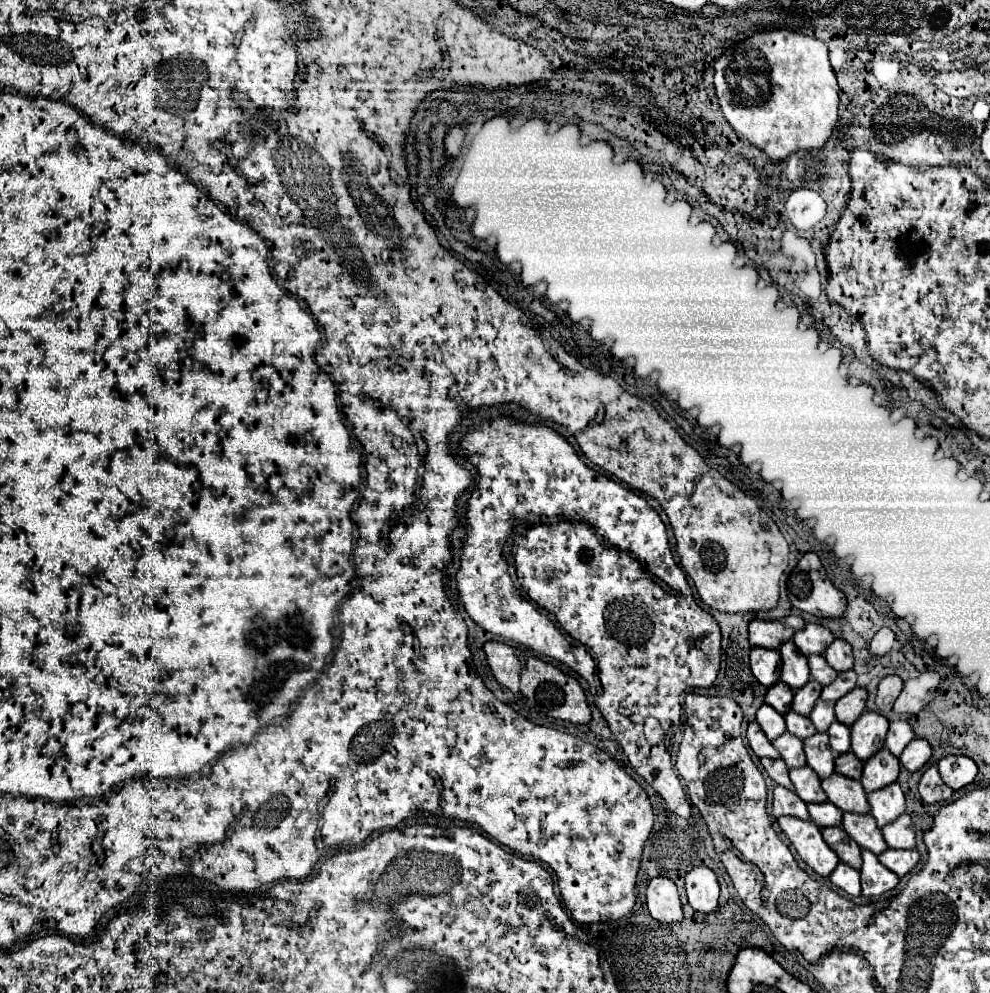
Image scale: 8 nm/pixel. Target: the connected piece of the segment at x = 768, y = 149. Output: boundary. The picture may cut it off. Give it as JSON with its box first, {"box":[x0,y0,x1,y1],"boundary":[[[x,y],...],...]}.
{"box":[715,29,839,163],"boundary":[[[775,29],[729,47],[715,63],[721,111],[735,133],[779,163],[795,151],[817,153],[837,125],[839,85],[829,65],[827,45],[815,37]]]}

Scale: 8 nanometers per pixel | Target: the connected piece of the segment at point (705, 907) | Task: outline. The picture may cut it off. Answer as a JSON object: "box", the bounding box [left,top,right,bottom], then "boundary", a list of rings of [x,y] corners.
{"box":[685,867,719,913],"boundary":[[[695,867],[685,875],[689,905],[699,913],[713,913],[719,899],[719,883],[709,867]]]}

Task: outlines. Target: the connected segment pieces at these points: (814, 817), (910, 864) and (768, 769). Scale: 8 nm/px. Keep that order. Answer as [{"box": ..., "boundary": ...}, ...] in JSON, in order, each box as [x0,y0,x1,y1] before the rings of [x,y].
[{"box":[807,803,843,827],"boundary":[[[819,803],[819,805],[807,805],[811,821],[819,827],[839,827],[843,813],[833,803]]]},{"box":[879,849,919,877],"boundary":[[[887,849],[887,851],[883,851],[879,855],[879,861],[887,869],[891,869],[899,877],[903,877],[919,863],[919,853],[917,853],[917,849],[907,849],[907,851],[903,851],[903,849]]]},{"box":[761,757,793,789],"boundary":[[[763,757],[763,759],[761,759],[761,765],[763,765],[765,773],[767,773],[777,785],[783,785],[783,787],[787,787],[787,789],[793,789],[793,783],[791,783],[791,779],[789,779],[789,769],[787,769],[787,765],[783,763],[783,759],[767,759],[767,757]]]}]

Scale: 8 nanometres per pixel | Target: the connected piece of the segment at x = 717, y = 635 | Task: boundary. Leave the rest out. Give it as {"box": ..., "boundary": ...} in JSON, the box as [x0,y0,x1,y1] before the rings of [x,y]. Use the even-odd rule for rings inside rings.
{"box":[457,417,721,819],"boundary":[[[505,417],[495,419],[493,423],[483,423],[461,441],[461,453],[479,469],[479,481],[469,499],[467,539],[463,545],[461,567],[457,571],[457,589],[469,617],[493,635],[501,635],[559,663],[565,663],[575,673],[583,675],[587,683],[595,681],[596,671],[589,651],[593,651],[597,663],[627,663],[627,677],[623,677],[623,673],[619,677],[603,677],[603,695],[599,697],[597,709],[609,723],[613,737],[619,741],[633,769],[665,799],[673,813],[689,819],[691,805],[687,803],[681,781],[673,771],[671,755],[663,743],[649,745],[645,741],[643,721],[651,715],[659,719],[664,730],[681,725],[682,705],[679,697],[685,689],[711,687],[717,679],[721,663],[721,629],[717,621],[695,602],[683,569],[679,569],[673,559],[666,527],[659,513],[643,497],[635,495],[621,483],[589,469],[559,433],[543,425],[517,425]],[[529,513],[563,517],[559,523],[539,523],[514,537],[513,564],[517,581],[535,601],[533,603],[525,601],[523,593],[515,587],[509,575],[509,565],[501,553],[515,525]],[[544,609],[555,615],[555,623],[541,613]]]}

